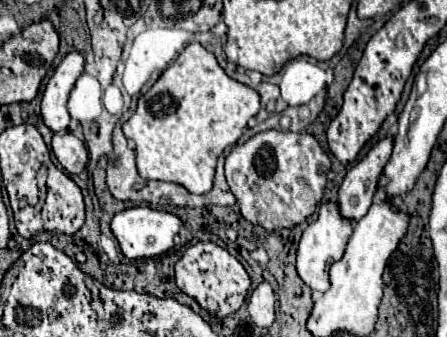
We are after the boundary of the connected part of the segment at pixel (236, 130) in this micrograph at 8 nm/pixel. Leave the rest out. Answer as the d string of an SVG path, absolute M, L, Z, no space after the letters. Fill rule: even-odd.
M193 41L185 47L185 51L177 57L173 65L169 65L159 81L139 97L137 111L131 115L127 123L123 123L123 133L127 139L135 141L137 153L137 169L145 179L159 179L169 183L179 183L191 193L207 193L213 187L217 157L225 151L227 145L235 145L243 135L247 121L259 111L259 93L235 79L231 79L217 63L215 55L209 53L201 43Z

